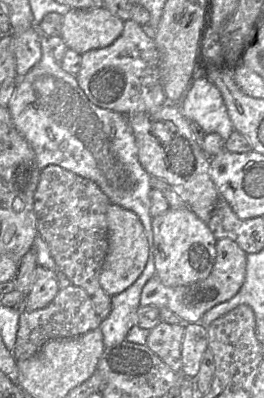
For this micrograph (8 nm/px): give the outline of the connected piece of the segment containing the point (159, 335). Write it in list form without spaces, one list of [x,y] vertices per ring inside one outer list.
[[[161,321],[149,331],[146,341],[146,345],[175,373],[180,373],[182,368],[184,325]]]

